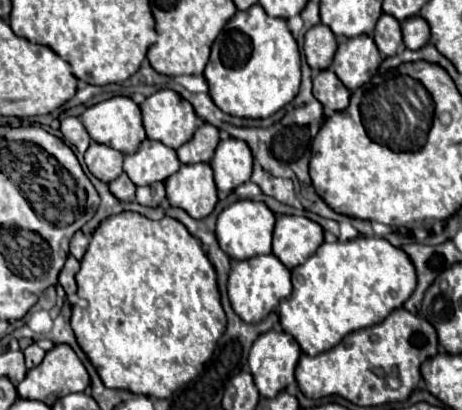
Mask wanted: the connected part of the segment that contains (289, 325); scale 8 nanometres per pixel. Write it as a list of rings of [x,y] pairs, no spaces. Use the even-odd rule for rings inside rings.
[[[356,237],[352,241],[334,241],[322,243],[318,251],[308,257],[306,263],[292,269],[292,295],[280,301],[278,313],[280,323],[286,333],[290,333],[304,353],[320,355],[334,345],[338,345],[348,333],[372,327],[386,319],[386,315],[404,305],[404,301],[412,295],[414,285],[418,283],[418,275],[414,273],[414,263],[400,249],[378,237]]]

